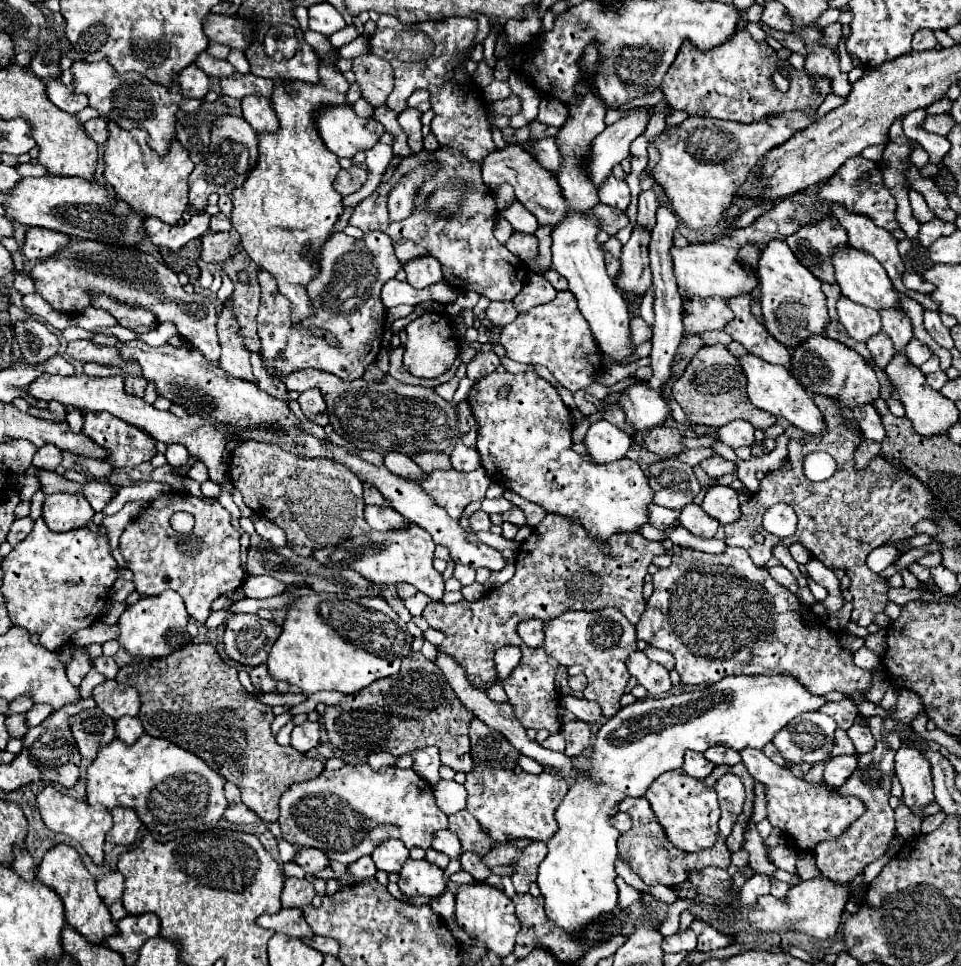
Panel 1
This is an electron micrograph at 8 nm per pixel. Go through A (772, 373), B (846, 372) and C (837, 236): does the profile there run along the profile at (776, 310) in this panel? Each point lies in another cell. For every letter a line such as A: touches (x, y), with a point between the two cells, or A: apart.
A: apart
B: touches (808, 338)
C: touches (801, 262)

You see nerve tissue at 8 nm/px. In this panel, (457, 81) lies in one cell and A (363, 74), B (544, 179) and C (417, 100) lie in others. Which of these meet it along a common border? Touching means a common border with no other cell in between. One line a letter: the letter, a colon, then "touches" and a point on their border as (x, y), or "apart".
A: touches (392, 71)
B: touches (487, 155)
C: touches (416, 90)

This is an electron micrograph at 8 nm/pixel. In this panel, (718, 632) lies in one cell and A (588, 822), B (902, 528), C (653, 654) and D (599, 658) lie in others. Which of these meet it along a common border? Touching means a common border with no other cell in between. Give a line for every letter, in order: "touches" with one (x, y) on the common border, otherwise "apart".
A: touches (771, 674)
B: touches (749, 555)
C: touches (666, 650)
D: touches (635, 633)

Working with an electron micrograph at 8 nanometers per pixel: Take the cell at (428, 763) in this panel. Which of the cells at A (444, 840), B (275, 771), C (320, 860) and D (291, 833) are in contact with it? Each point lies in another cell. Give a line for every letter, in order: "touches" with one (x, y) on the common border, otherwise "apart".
A: apart
B: apart
C: apart
D: touches (421, 777)

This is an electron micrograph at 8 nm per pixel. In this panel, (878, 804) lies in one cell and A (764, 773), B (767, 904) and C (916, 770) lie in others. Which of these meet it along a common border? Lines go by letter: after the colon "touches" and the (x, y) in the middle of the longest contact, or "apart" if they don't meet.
A: touches (851, 823)
B: touches (834, 880)
C: touches (894, 762)

